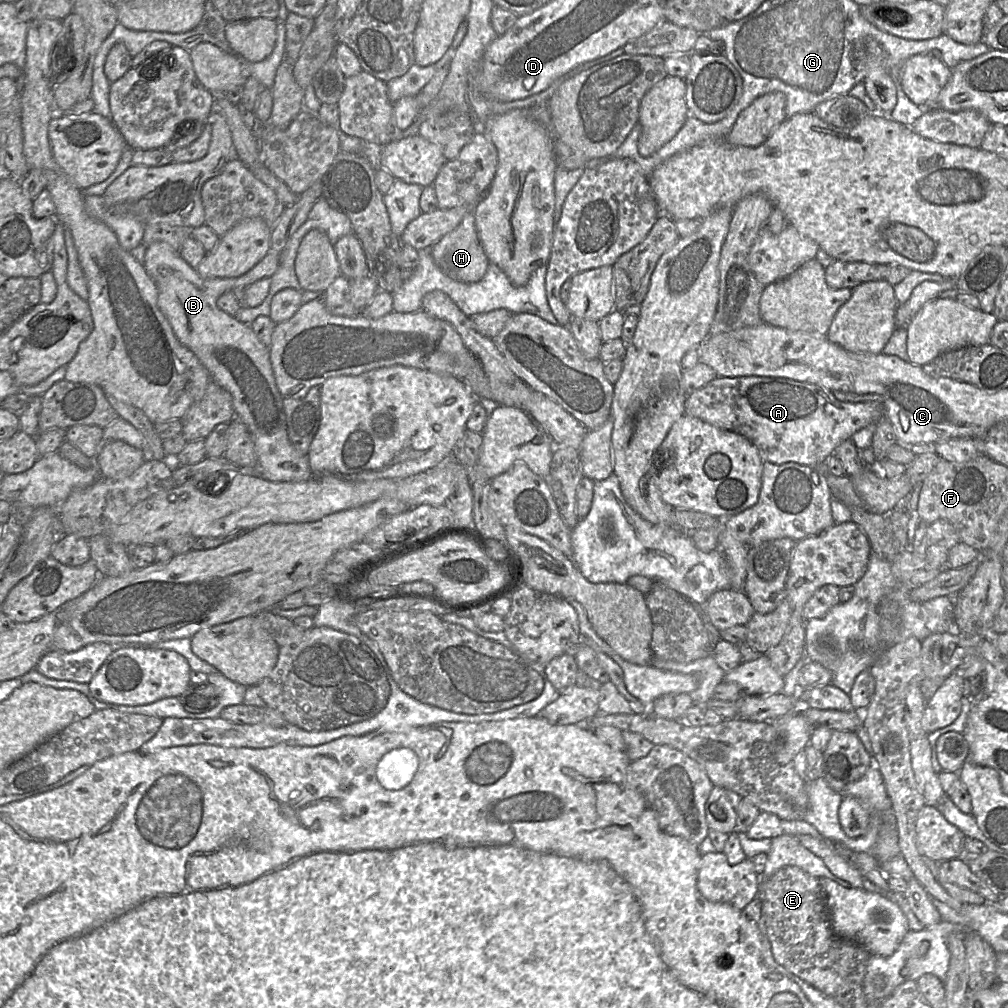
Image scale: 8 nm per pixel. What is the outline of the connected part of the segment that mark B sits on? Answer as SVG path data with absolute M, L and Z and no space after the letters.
M155 242L146 247L143 266L157 286L157 305L168 319L175 336L204 365L213 382L231 394L235 417L244 422L254 442L257 467L260 470L261 477L273 482L295 482L311 478L312 473L307 455L300 453L288 437L282 404L283 396L275 384L269 348L258 339L250 325L239 321L236 317L222 311L217 306L217 299L223 293L234 289L243 290L257 280L270 278L279 266L279 253L268 253L252 269L241 276L206 278L191 267L172 246L164 242Z

